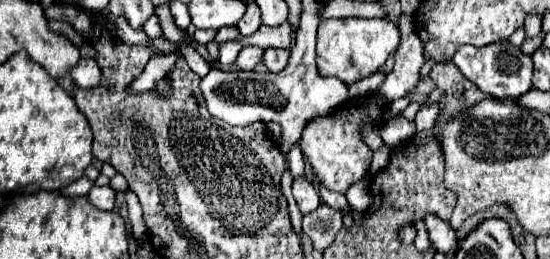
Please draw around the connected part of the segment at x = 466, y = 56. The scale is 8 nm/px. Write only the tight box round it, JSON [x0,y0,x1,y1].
[453,43,533,99]

